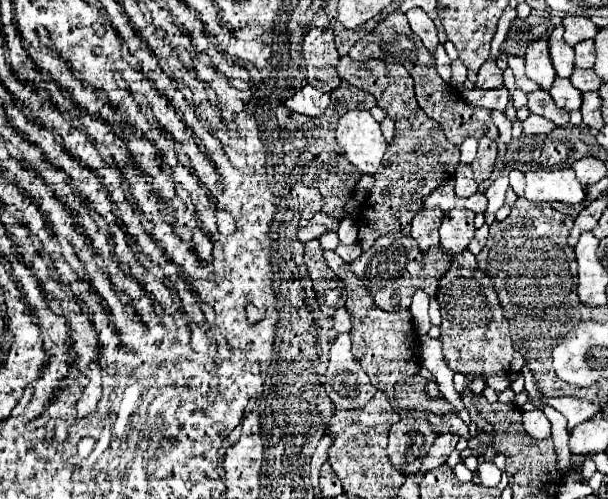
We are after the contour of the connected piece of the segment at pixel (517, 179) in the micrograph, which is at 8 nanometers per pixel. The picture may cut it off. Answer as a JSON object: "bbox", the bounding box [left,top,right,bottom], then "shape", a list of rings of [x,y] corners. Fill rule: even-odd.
{"bbox":[506,167,524,197],"shape":[[[506,167],[508,169],[508,179],[510,179],[510,187],[514,189],[514,193],[518,197],[524,195],[524,173],[520,173],[518,169],[512,169],[512,167]]]}

